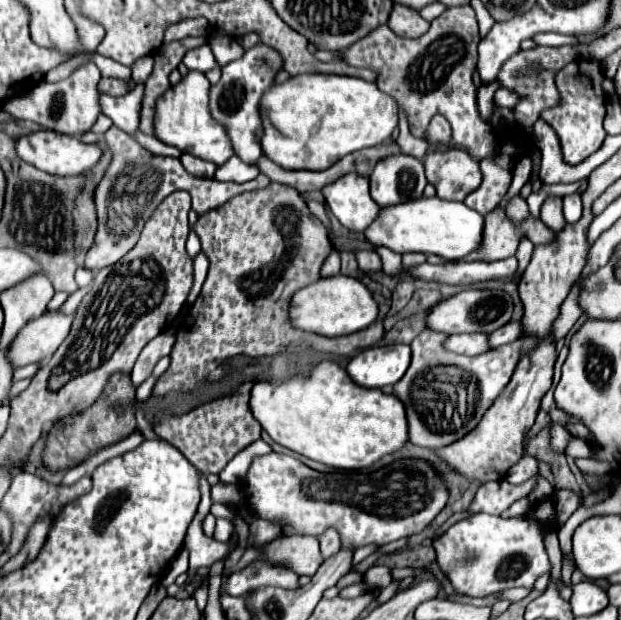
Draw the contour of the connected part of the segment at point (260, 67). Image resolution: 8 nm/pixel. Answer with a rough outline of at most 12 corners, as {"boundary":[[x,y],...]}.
{"boundary":[[266,44],[222,68],[210,114],[236,156],[264,154],[258,102],[274,84],[280,54]]}

